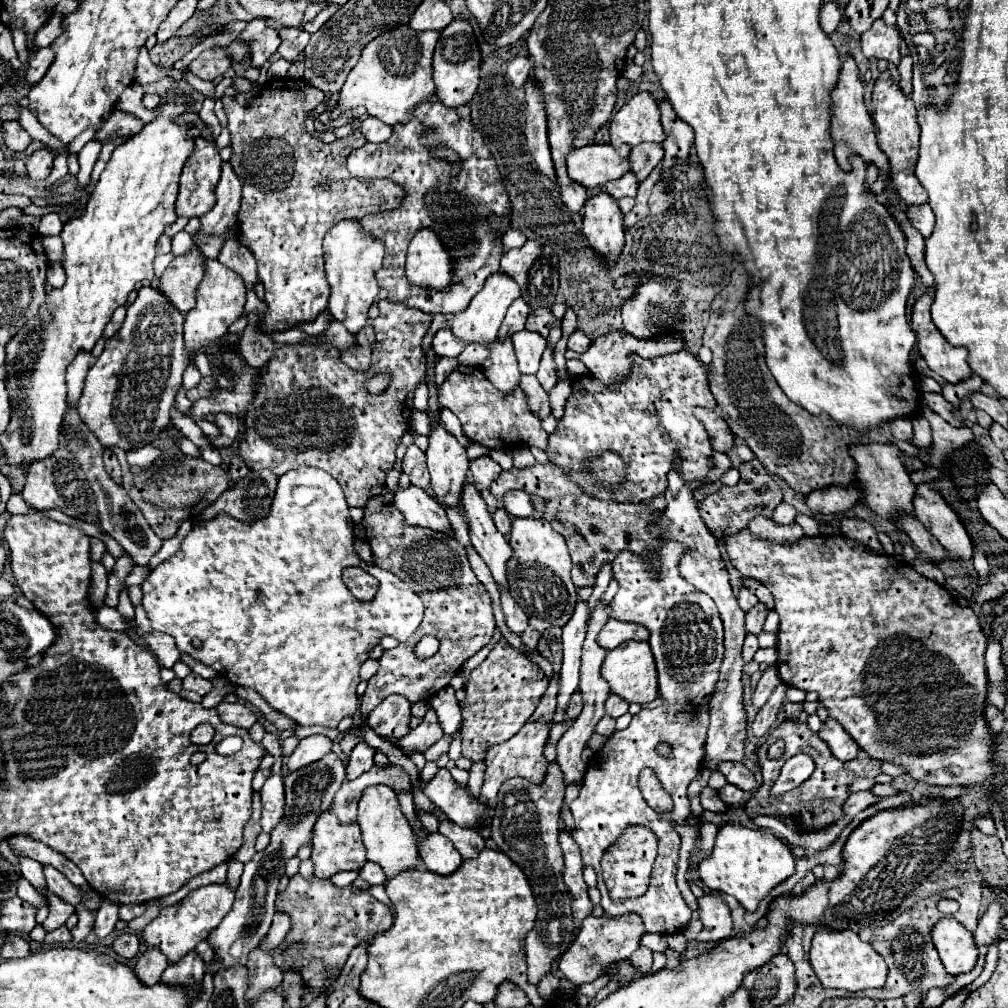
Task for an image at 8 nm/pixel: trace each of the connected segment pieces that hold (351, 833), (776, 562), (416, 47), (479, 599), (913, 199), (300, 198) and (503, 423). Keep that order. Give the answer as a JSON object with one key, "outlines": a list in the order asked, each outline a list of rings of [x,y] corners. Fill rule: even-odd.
{"outlines":[[[[390,764],[386,768],[374,766],[372,770],[364,772],[356,780],[352,780],[352,782],[346,780],[342,784],[340,792],[336,792],[336,796],[332,800],[332,808],[328,808],[328,812],[322,812],[318,816],[314,830],[312,830],[312,834],[314,834],[312,836],[312,860],[314,860],[314,874],[318,878],[330,878],[342,870],[358,870],[366,864],[366,848],[360,838],[360,826],[356,824],[356,806],[358,806],[362,790],[372,784],[386,784],[386,786],[394,788],[396,794],[400,794],[402,790],[410,788],[410,778],[400,766]]],[[[748,528],[740,530],[738,534],[726,536],[726,552],[732,566],[742,574],[742,578],[754,578],[762,582],[774,596],[776,612],[780,616],[780,630],[778,630],[778,674],[782,682],[792,684],[804,692],[818,692],[820,702],[826,706],[828,714],[838,720],[844,730],[858,742],[858,746],[876,760],[892,762],[902,766],[914,780],[932,784],[932,786],[964,786],[964,784],[978,784],[984,782],[994,774],[994,760],[992,760],[992,744],[994,736],[988,732],[988,724],[982,716],[984,700],[988,694],[988,676],[984,666],[984,652],[986,652],[986,636],[978,624],[974,610],[968,606],[960,606],[956,598],[938,582],[920,576],[912,566],[904,560],[896,560],[894,556],[876,554],[870,548],[864,548],[860,542],[852,542],[838,536],[802,536],[798,542],[770,542],[754,536]]],[[[400,26],[368,42],[338,94],[338,108],[332,112],[332,118],[338,118],[344,110],[364,108],[370,116],[376,116],[384,124],[392,126],[406,122],[416,104],[434,98],[432,52],[438,36],[440,34],[434,30],[412,32],[410,26]]],[[[384,504],[376,512],[366,510],[362,526],[372,546],[376,566],[404,580],[418,592],[426,606],[424,620],[416,634],[412,634],[406,642],[400,642],[394,650],[386,650],[378,660],[380,670],[368,680],[366,694],[360,700],[360,718],[364,724],[368,714],[390,694],[400,694],[414,704],[418,700],[428,700],[446,688],[460,666],[490,642],[496,622],[492,600],[486,588],[474,576],[464,546],[458,544],[454,536],[406,524],[404,516],[400,516],[400,510],[394,504]],[[426,634],[440,640],[440,650],[432,658],[420,660],[414,654],[414,646]]],[[[888,70],[882,72],[874,84],[872,108],[874,108],[872,118],[874,118],[874,126],[878,134],[878,146],[890,160],[892,182],[896,186],[898,196],[902,198],[906,206],[926,204],[928,194],[924,192],[924,188],[920,188],[920,182],[914,176],[914,166],[918,156],[918,134],[920,134],[920,128],[916,122],[916,108],[914,108],[914,102],[904,92],[900,92],[900,86],[892,80]]],[[[308,82],[306,83],[303,91],[300,86],[294,86],[294,84],[284,86],[284,88],[280,88],[280,84],[278,84],[278,86],[270,86],[270,88],[266,88],[258,98],[254,98],[254,100],[252,100],[250,104],[246,104],[246,106],[238,104],[236,100],[232,100],[232,96],[224,96],[224,98],[222,98],[226,116],[228,116],[228,130],[230,130],[230,134],[232,134],[232,158],[230,158],[230,164],[232,164],[234,172],[236,172],[236,176],[238,176],[240,182],[242,182],[242,206],[240,206],[240,212],[238,212],[238,242],[240,242],[242,246],[246,246],[246,248],[254,254],[254,258],[256,258],[256,262],[258,262],[258,278],[260,278],[260,282],[262,282],[264,288],[266,288],[264,302],[268,304],[268,310],[266,310],[264,320],[262,320],[262,332],[266,332],[266,334],[284,332],[284,330],[288,330],[288,328],[298,326],[300,322],[312,322],[320,312],[326,310],[326,306],[328,306],[328,296],[330,296],[330,288],[328,288],[328,280],[326,280],[326,274],[324,274],[322,240],[324,240],[324,234],[326,234],[336,222],[340,222],[340,220],[344,220],[344,218],[362,218],[362,216],[372,214],[372,212],[394,210],[394,208],[398,208],[398,206],[402,204],[402,200],[404,200],[404,196],[406,196],[406,192],[404,192],[396,182],[392,182],[392,180],[368,182],[368,180],[356,180],[356,178],[350,176],[350,172],[348,172],[348,168],[346,168],[346,158],[348,158],[348,154],[350,154],[354,148],[360,148],[360,146],[366,142],[366,138],[364,138],[360,132],[354,132],[354,134],[350,134],[348,138],[342,138],[342,140],[334,140],[332,144],[324,144],[324,142],[320,142],[320,140],[312,138],[310,134],[306,136],[306,132],[308,132],[308,130],[306,130],[306,124],[304,124],[306,115],[312,108],[316,108],[316,106],[322,102],[322,96],[324,96],[324,92],[320,92],[318,88],[312,88]]],[[[456,368],[452,370],[444,384],[438,388],[438,400],[442,408],[452,410],[462,422],[464,434],[490,450],[508,450],[518,444],[536,446],[546,450],[548,434],[542,430],[542,422],[528,410],[526,396],[520,388],[514,394],[502,394],[496,390],[490,380],[480,372],[480,368]]]]}

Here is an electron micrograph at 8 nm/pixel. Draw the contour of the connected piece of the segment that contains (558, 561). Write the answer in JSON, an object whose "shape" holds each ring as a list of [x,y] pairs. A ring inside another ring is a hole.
{"shape":[[[514,518],[510,532],[514,550],[508,562],[508,590],[528,614],[530,624],[544,632],[550,626],[564,626],[576,606],[576,586],[570,580],[570,554],[562,534],[554,532],[550,522],[538,518]]]}

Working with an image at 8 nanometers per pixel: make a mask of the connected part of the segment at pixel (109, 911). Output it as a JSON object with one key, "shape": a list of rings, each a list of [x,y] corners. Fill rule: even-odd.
{"shape":[[[104,900],[100,910],[98,910],[98,918],[94,922],[94,934],[98,938],[106,938],[114,930],[116,922],[118,922],[118,906],[116,904],[108,904]]]}

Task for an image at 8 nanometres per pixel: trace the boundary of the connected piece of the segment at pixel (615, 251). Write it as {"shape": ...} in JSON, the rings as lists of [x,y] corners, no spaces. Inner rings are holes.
{"shape":[[[600,192],[586,202],[582,232],[590,248],[594,248],[606,264],[616,262],[616,256],[620,256],[624,248],[624,224],[622,212],[612,196]]]}

